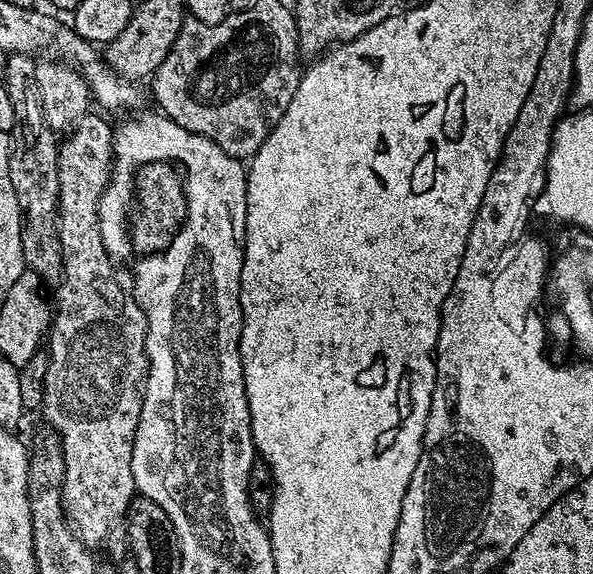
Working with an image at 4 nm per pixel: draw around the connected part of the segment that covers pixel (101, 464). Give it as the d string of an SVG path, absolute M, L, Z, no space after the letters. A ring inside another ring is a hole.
M90 112L83 115L77 121L76 126L68 131L69 138L60 143L57 151L57 163L59 164L59 200L57 201L57 235L59 244L63 248L63 272L60 282L56 283L57 302L55 298L55 313L51 318L51 329L47 335L47 353L49 355L49 367L45 377L45 391L41 401L40 413L45 414L44 421L61 437L61 447L65 457L65 480L61 489L61 501L65 504L65 516L68 518L77 537L85 543L86 547L97 548L104 543L110 529L115 526L117 517L128 511L130 502L135 497L137 485L131 472L131 452L135 444L135 432L139 428L139 412L141 411L141 396L145 388L145 378L149 374L149 361L145 351L147 340L147 320L143 308L133 295L133 276L128 270L114 262L113 257L103 248L103 236L99 232L99 200L109 183L109 173L113 171L113 131L114 127L100 113Z

